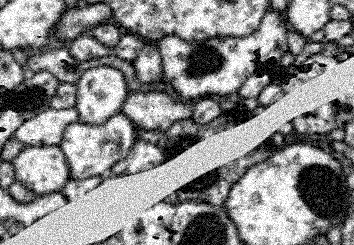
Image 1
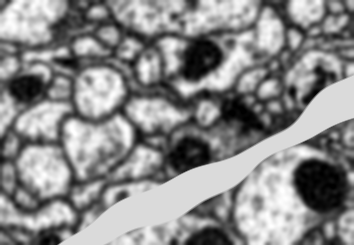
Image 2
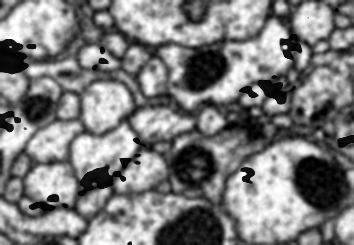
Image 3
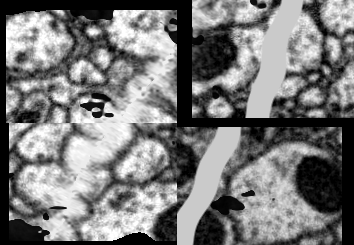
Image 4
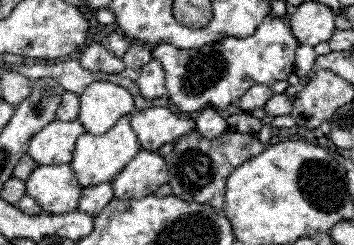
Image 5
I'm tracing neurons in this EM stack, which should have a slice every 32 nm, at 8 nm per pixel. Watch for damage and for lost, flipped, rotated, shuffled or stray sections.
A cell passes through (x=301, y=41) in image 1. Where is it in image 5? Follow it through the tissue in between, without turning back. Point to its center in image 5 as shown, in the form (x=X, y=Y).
(x=305, y=58)

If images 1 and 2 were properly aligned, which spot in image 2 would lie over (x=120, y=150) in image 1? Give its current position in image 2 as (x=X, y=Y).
(x=121, y=151)

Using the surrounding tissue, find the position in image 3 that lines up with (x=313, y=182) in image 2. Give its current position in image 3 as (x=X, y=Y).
(x=312, y=179)

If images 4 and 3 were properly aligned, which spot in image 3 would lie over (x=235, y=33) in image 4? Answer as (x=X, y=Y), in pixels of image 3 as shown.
(x=228, y=47)

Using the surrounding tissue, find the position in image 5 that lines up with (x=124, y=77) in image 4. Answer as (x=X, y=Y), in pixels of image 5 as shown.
(x=140, y=64)

